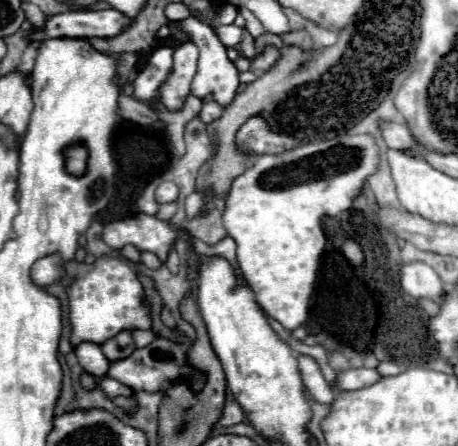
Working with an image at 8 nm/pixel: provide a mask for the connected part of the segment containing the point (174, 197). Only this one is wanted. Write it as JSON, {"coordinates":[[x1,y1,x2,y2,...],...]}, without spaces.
{"coordinates":[[162,181,156,189,158,203,174,203,174,201,178,201,178,195,180,195,178,185,172,181]]}

